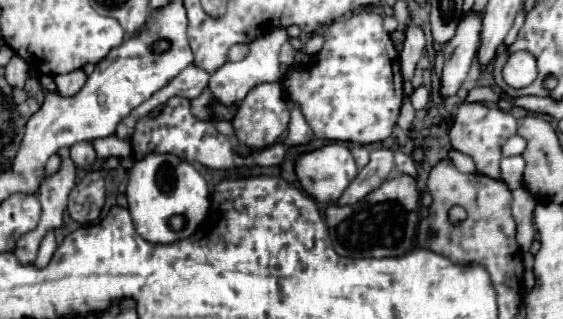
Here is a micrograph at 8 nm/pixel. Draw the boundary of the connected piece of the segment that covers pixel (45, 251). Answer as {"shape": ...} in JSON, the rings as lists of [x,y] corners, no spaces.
{"shape":[[[48,232],[48,234],[44,236],[42,246],[40,246],[40,252],[38,252],[38,258],[40,258],[40,264],[42,264],[42,266],[46,266],[46,264],[50,262],[56,246],[58,246],[58,244],[56,244],[56,238],[54,238],[54,232]]]}

